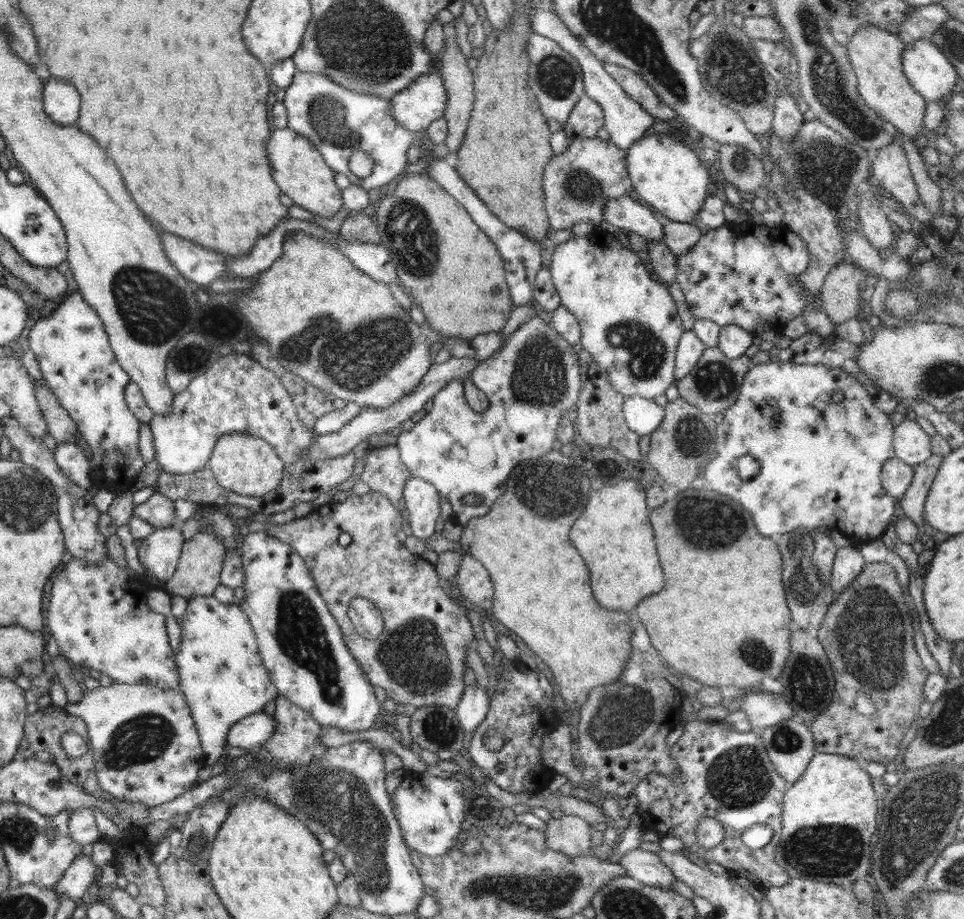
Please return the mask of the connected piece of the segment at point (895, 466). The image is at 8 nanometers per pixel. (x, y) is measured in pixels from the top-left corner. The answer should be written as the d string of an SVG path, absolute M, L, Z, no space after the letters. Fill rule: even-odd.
M899 458L888 459L882 467L881 483L884 490L898 502L913 479L914 467Z

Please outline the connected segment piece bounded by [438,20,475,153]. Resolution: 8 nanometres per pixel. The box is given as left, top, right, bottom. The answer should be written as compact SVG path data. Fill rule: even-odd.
M453 20L443 24L446 48L444 48L444 55L442 56L442 68L438 70L447 92L447 103L443 117L446 119L448 132L444 144L448 148L449 153L458 152L462 146L475 99L473 93L473 71L468 69L466 63L467 58L460 50L458 41L456 40L455 21L456 20Z

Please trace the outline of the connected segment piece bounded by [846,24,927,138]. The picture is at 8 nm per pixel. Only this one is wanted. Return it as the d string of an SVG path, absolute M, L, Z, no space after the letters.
M865 24L854 33L854 36L851 36L849 44L846 44L846 48L850 64L853 66L855 75L857 76L857 89L864 102L878 116L881 116L884 121L893 124L900 133L910 138L916 137L918 132L923 128L923 118L927 101L910 86L909 80L904 74L902 53L905 49L905 44L897 35L890 33L887 29L874 26L873 24Z

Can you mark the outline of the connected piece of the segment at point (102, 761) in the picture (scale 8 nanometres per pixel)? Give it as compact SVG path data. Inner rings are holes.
M114 681L110 686L84 692L80 702L68 703L64 711L86 723L99 786L116 800L142 803L150 808L170 802L197 785L198 771L205 766L206 758L190 707L180 688L160 689L150 684L126 685Z

